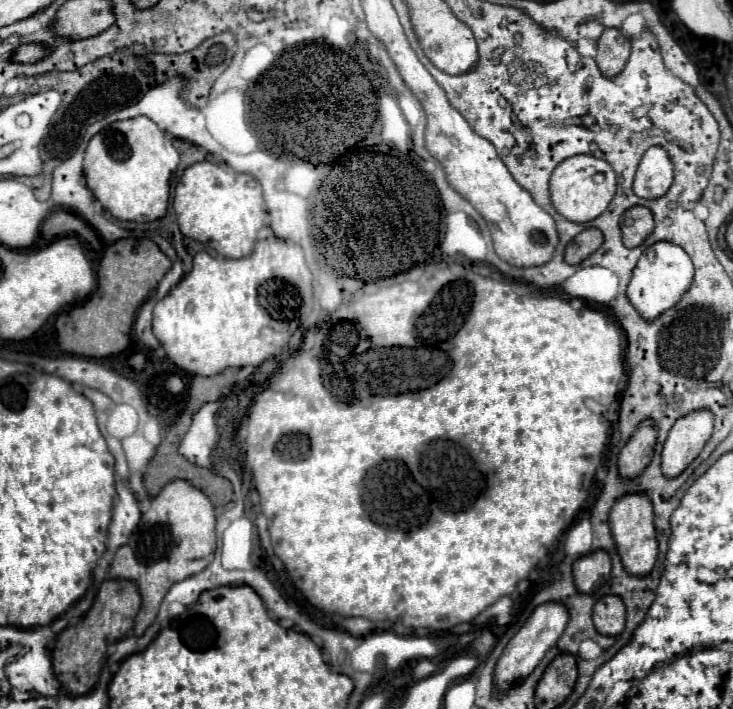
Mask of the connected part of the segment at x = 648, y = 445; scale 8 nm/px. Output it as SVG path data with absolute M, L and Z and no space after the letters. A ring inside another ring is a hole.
M642 422L638 426L636 434L620 450L620 456L618 456L620 476L628 478L628 480L640 476L652 460L654 444L656 444L656 424L654 422Z

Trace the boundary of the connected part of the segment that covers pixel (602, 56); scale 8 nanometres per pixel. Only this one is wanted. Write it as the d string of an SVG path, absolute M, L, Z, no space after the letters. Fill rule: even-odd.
M606 28L598 40L596 64L606 78L620 74L630 58L630 40L616 28Z

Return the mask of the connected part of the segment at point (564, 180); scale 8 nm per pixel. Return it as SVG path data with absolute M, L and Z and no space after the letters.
M580 154L566 158L556 166L550 178L550 198L558 214L570 222L590 222L598 218L610 204L616 194L616 172L606 160L594 158L590 154Z

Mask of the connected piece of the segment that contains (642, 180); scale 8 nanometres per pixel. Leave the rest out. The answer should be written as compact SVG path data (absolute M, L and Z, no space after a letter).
M652 146L640 160L638 172L634 176L634 194L638 198L656 200L664 196L674 180L672 162L668 162L668 154L660 150L660 146Z

